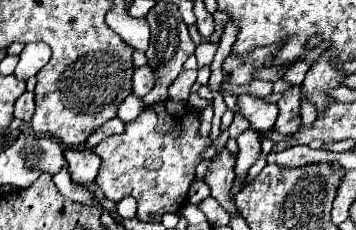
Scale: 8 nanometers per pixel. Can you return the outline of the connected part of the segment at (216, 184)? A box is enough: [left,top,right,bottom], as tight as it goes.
[205,149,239,213]

